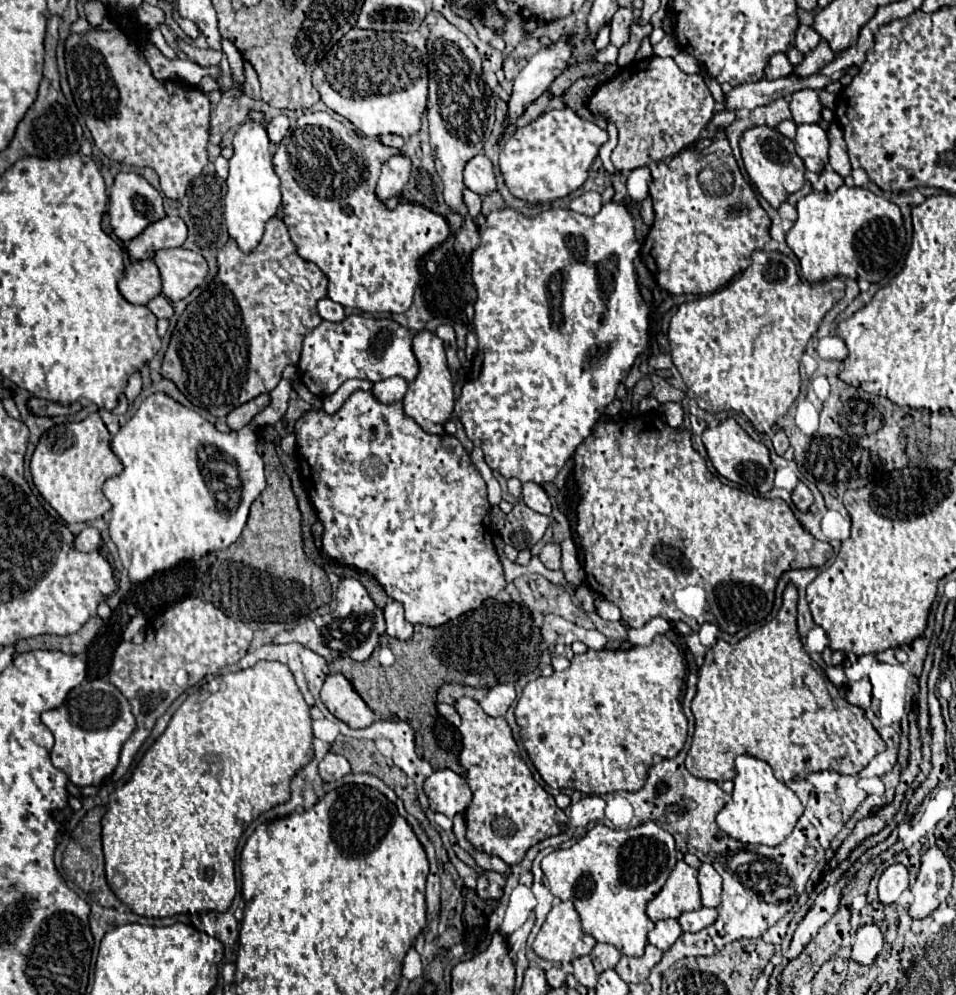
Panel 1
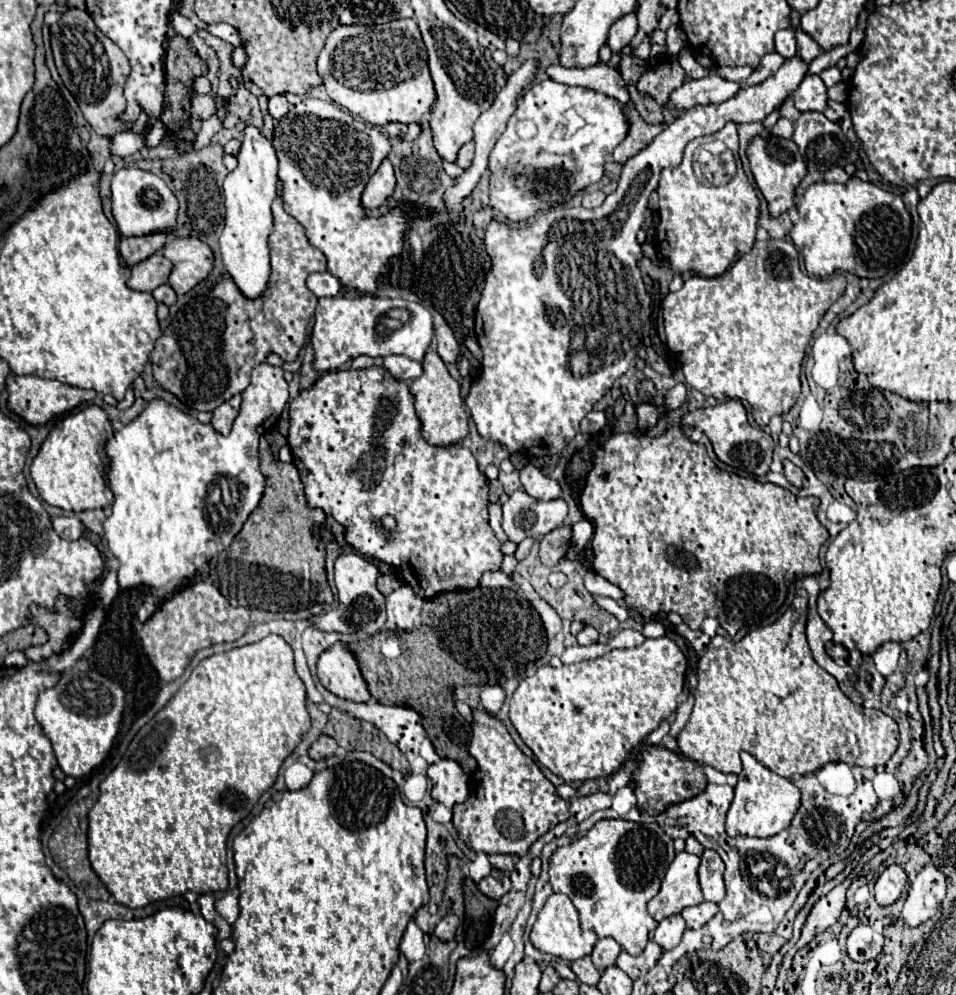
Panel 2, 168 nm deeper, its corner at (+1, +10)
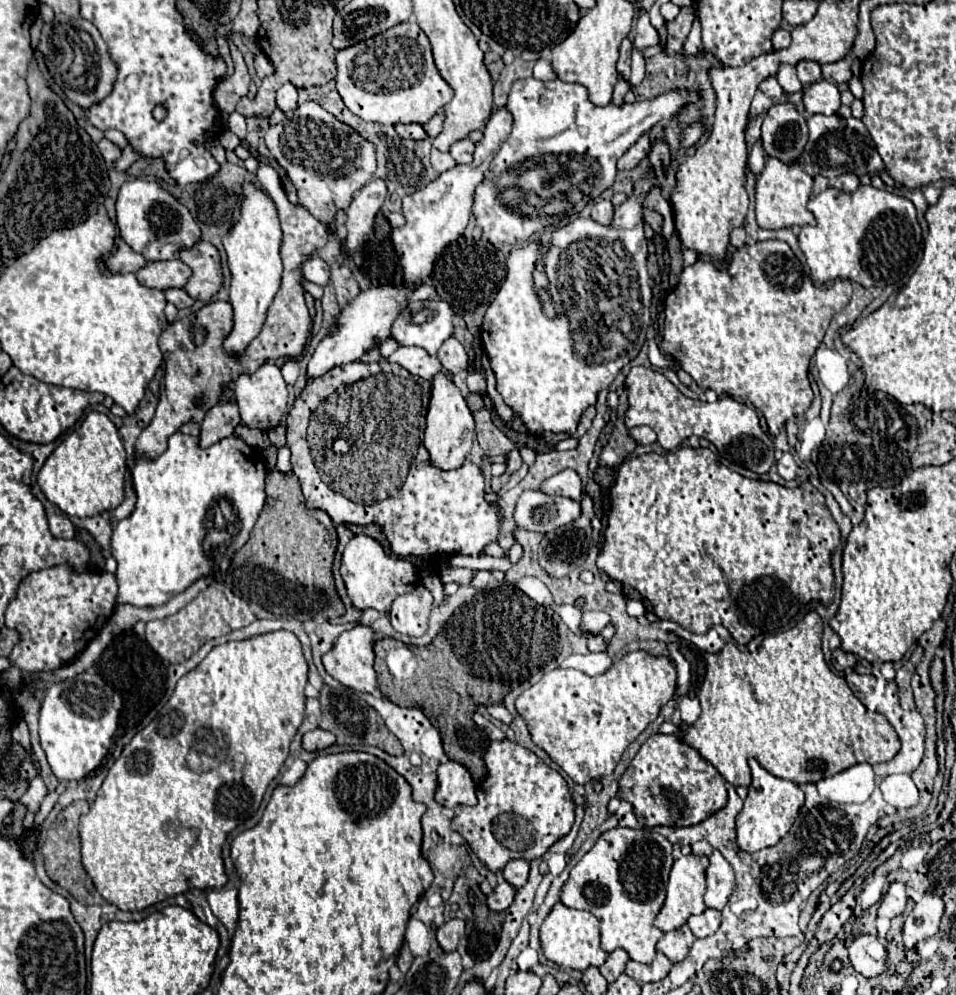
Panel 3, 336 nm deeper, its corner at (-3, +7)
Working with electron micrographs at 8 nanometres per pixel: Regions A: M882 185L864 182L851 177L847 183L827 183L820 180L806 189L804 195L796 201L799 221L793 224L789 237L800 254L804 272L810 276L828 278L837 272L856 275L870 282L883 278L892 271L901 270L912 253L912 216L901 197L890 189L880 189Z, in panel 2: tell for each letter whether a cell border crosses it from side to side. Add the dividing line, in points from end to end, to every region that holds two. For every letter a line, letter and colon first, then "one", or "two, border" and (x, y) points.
A: one

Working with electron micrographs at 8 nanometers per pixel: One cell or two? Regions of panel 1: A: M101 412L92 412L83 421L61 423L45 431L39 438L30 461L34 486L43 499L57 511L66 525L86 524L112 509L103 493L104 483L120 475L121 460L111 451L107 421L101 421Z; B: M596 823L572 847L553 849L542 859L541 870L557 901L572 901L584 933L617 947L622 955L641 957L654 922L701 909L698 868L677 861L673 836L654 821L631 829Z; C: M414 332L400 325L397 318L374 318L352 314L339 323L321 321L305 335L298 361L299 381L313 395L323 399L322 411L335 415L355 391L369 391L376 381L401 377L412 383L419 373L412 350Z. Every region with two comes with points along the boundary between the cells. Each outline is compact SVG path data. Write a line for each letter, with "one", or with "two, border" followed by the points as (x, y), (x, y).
A: one
B: two, border (677, 861), (660, 889), (646, 905), (645, 912), (654, 921)
C: two, border (373, 384), (370, 380), (348, 378), (323, 399)

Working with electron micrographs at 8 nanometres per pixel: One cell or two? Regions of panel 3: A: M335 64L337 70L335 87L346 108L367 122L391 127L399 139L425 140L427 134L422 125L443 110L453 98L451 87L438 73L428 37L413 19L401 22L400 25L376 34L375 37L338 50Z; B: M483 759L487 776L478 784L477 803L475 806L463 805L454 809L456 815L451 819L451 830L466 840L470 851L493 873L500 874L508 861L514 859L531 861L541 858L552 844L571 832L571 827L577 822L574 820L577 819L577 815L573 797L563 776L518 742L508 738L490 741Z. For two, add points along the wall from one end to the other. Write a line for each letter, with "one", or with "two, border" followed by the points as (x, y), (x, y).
A: two, border (421, 125), (412, 122), (396, 123), (390, 126)
B: one

